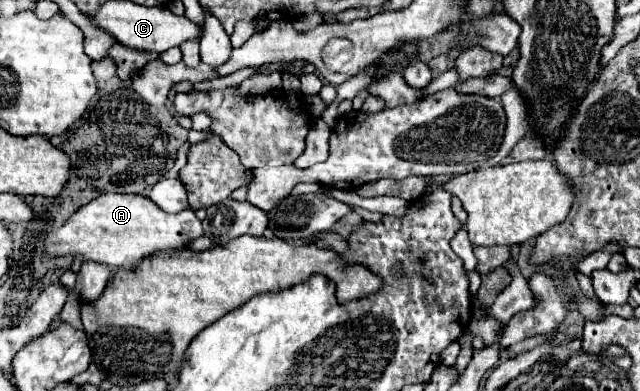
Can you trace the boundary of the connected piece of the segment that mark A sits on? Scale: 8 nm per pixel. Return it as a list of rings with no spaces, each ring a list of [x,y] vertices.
[[[137,193],[101,195],[81,207],[59,229],[47,233],[45,249],[51,255],[79,255],[113,267],[131,267],[159,249],[185,249],[193,239],[203,235],[201,221],[193,209],[183,213],[165,213],[149,197]]]

